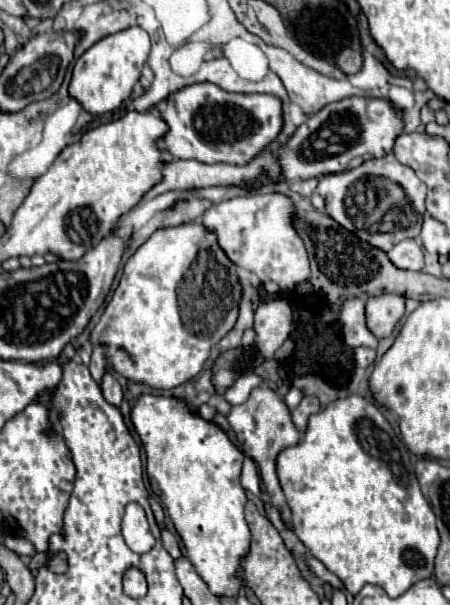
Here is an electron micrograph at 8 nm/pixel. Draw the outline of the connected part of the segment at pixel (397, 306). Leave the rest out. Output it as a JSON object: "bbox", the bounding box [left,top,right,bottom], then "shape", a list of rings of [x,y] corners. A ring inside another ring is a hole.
{"bbox":[367,295,405,339],"shape":[[[377,295],[367,301],[367,327],[377,339],[389,337],[405,313],[401,295]]]}

